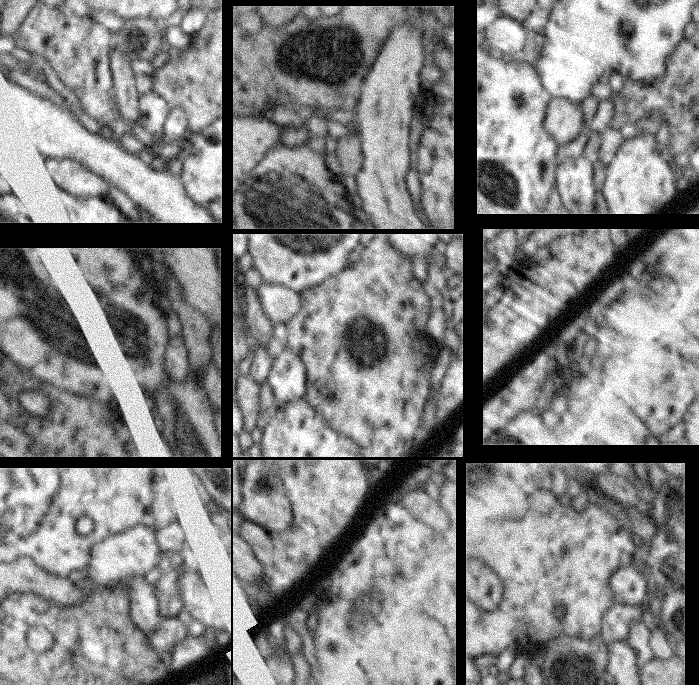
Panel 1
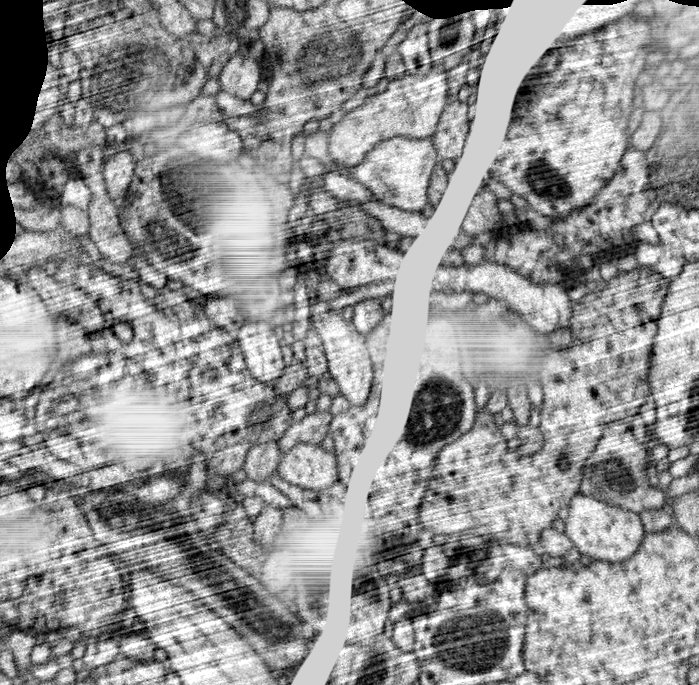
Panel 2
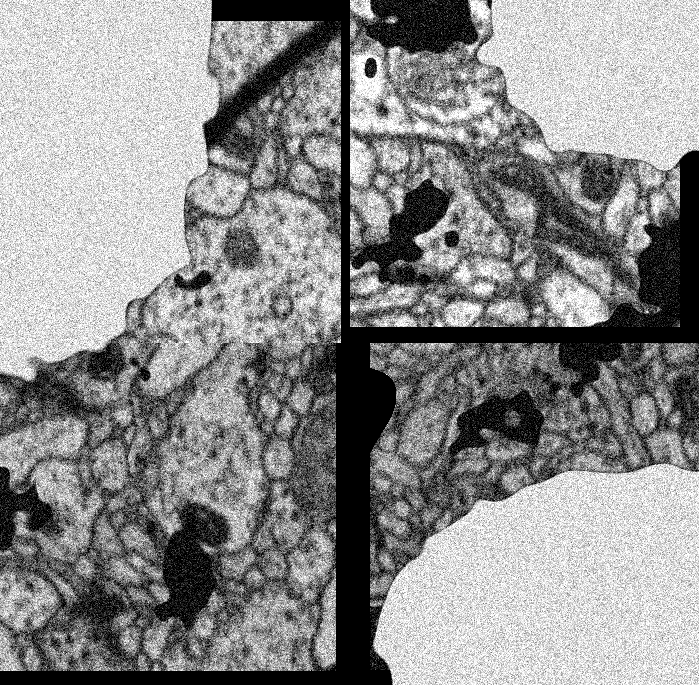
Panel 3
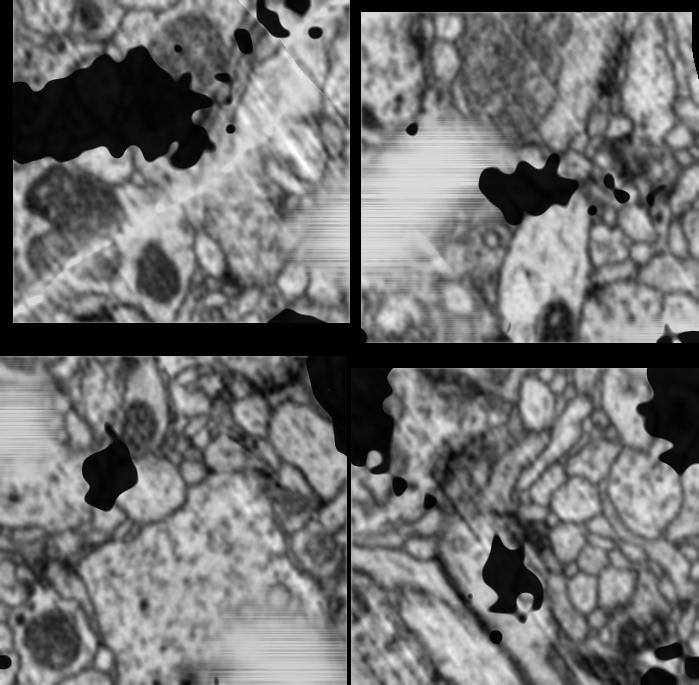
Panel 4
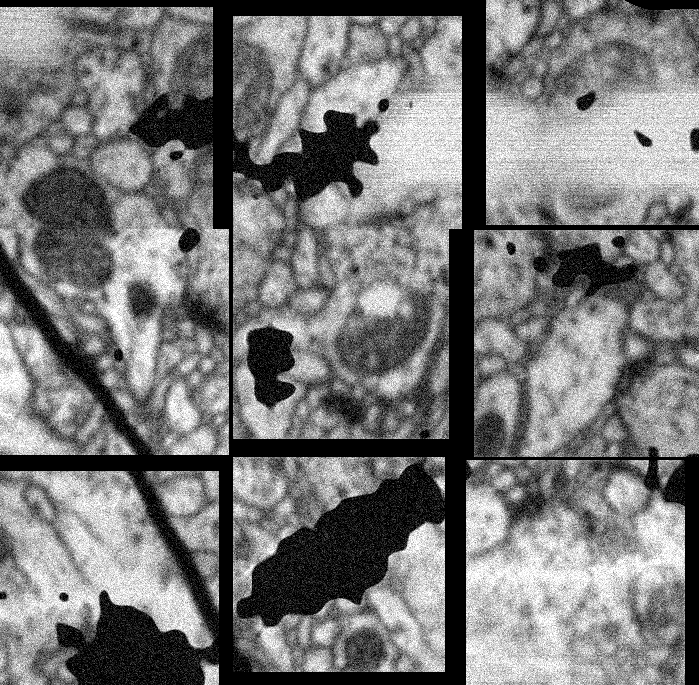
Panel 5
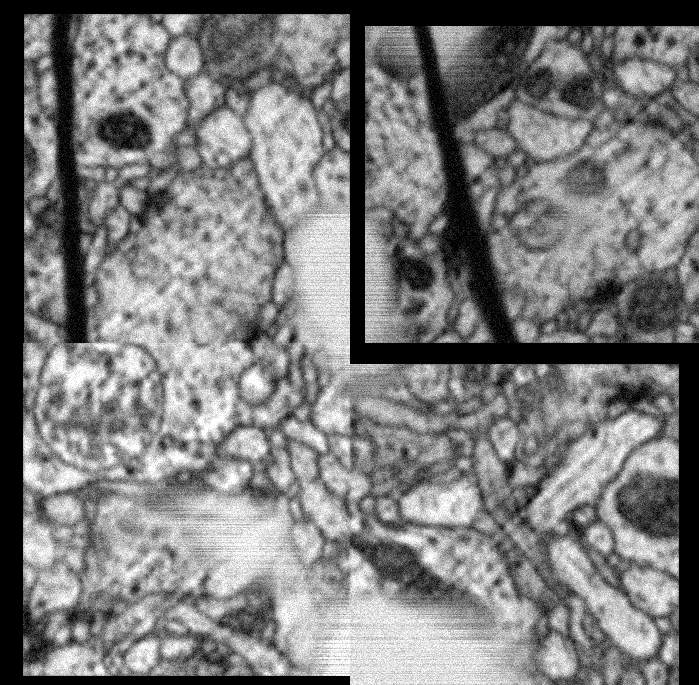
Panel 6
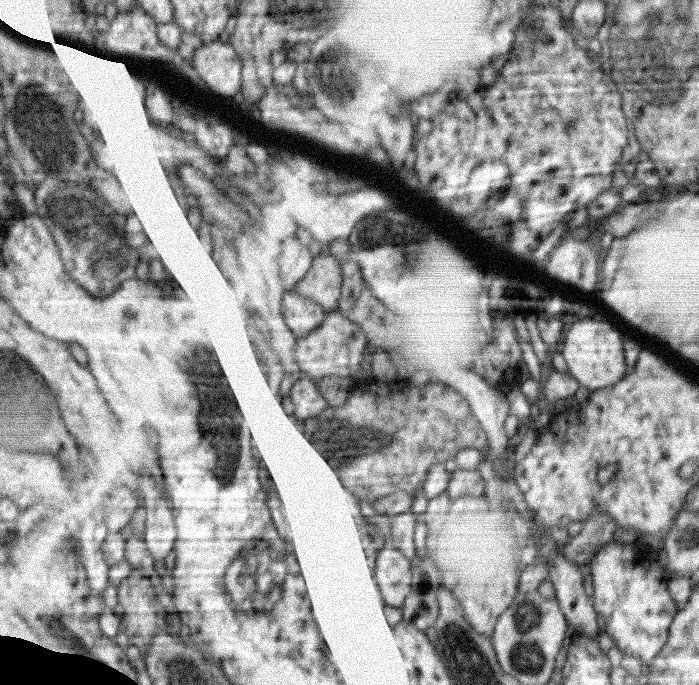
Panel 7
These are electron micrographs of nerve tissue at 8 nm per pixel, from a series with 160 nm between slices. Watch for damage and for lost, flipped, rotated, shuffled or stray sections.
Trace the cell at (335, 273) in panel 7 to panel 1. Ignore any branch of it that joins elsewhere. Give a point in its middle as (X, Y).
(134, 551)

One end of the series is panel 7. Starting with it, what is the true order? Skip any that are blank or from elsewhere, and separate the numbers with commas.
7, 5, 4, 2, 3, 6, 1

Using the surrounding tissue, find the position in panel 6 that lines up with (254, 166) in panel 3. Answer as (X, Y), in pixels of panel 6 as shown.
(588, 97)

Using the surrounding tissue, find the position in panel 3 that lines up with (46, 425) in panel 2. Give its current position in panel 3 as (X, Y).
(403, 70)

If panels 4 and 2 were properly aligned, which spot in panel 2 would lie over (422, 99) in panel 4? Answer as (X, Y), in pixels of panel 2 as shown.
(600, 163)

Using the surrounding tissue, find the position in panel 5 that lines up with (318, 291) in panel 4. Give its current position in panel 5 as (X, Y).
(296, 309)

